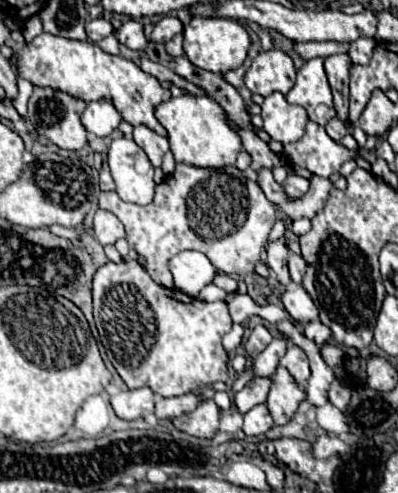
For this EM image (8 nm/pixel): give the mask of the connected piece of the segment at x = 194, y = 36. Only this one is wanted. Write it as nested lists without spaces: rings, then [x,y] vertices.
[[[192,18],[184,26],[184,54],[194,66],[198,66],[202,70],[226,74],[228,70],[238,68],[246,60],[248,48],[250,48],[250,36],[248,36],[246,28],[236,20]]]

